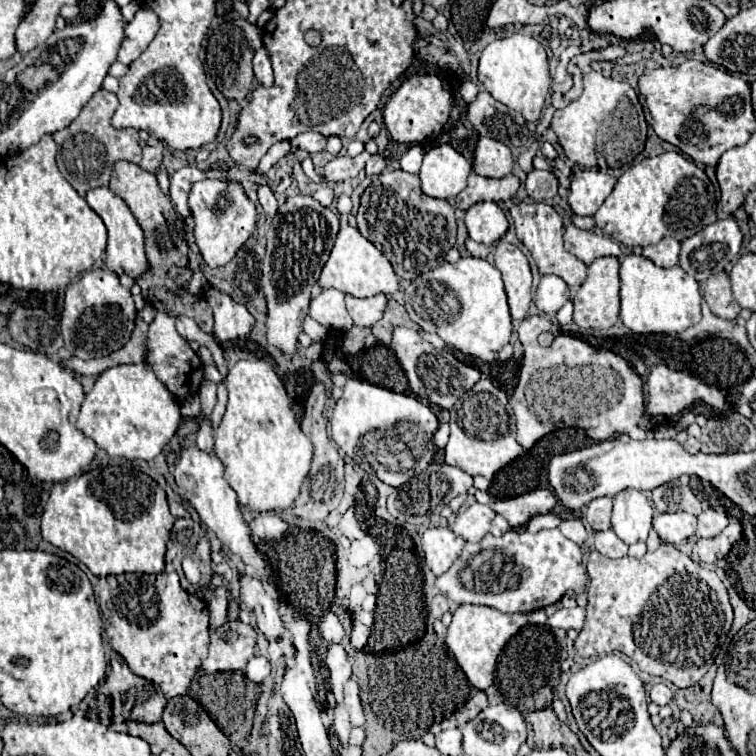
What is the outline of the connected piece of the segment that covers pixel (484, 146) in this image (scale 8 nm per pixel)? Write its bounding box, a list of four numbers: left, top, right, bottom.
[473,137,515,179]

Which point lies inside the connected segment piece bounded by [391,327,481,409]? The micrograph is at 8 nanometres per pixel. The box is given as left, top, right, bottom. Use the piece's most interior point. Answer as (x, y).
(435, 375)

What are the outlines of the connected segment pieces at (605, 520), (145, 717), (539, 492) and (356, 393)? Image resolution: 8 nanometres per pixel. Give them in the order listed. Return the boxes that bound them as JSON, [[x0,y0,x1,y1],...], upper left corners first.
[[585,497,611,531],[131,681,167,723],[487,489,555,527],[331,379,439,487]]

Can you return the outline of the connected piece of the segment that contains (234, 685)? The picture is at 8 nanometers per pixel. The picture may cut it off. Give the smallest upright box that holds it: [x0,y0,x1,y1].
[199,671,261,749]

